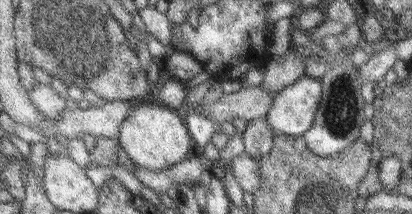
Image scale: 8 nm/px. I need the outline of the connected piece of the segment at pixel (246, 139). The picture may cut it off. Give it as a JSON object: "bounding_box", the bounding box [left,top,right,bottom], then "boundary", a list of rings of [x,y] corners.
{"bounding_box":[237,119,273,161],"boundary":[[[252,119],[247,123],[241,137],[237,139],[244,144],[243,154],[259,161],[266,153],[270,153],[273,132],[268,126],[267,119]]]}

